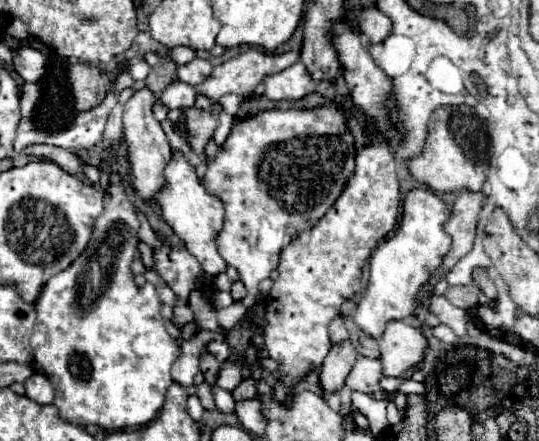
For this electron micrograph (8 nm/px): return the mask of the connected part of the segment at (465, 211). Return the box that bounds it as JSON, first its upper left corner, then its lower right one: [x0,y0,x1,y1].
[442,190,484,272]

